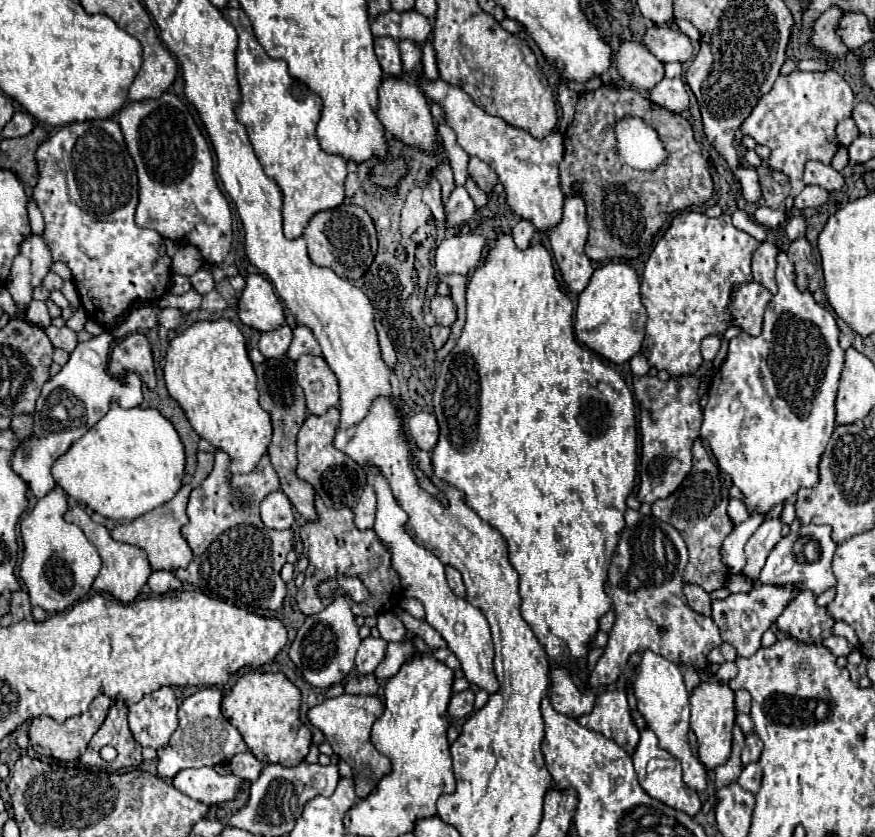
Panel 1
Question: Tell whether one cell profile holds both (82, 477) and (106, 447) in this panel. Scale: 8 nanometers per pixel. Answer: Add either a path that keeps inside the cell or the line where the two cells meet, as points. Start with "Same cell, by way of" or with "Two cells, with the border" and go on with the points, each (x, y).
Same cell, by way of (99, 464)

